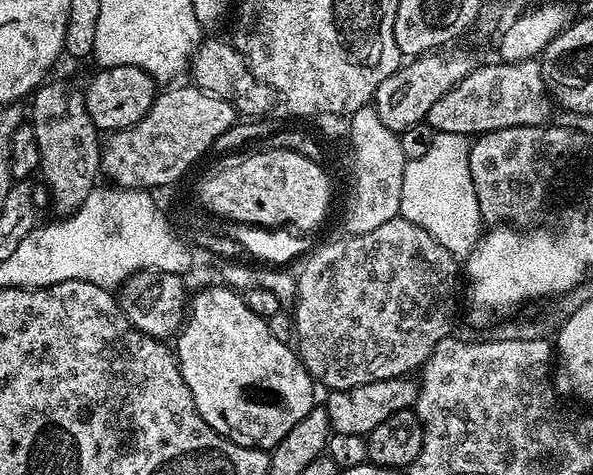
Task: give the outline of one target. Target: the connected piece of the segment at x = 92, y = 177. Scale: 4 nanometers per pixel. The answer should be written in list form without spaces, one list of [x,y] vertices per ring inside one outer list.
[[[48,80],[35,91],[30,102],[29,125],[37,136],[42,181],[51,193],[50,205],[55,206],[56,215],[66,216],[85,204],[85,196],[100,181],[101,131],[89,116],[86,93],[71,82]]]

